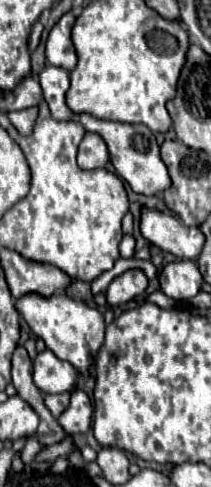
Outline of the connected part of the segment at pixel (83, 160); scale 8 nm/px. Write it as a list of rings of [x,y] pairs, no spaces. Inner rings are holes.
[[[85,134],[83,142],[79,144],[77,164],[81,170],[93,170],[103,168],[109,162],[109,152],[99,134]]]

